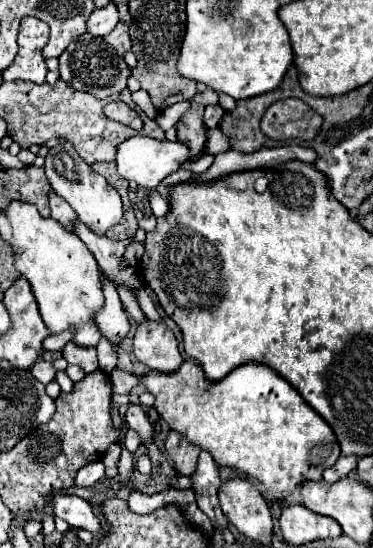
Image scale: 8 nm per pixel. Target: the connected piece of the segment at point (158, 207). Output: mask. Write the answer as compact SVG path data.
M138 187L138 195L148 195L150 197L150 207L152 207L152 214L157 218L166 217L170 211L170 203L166 199L162 199L156 191L142 191Z

